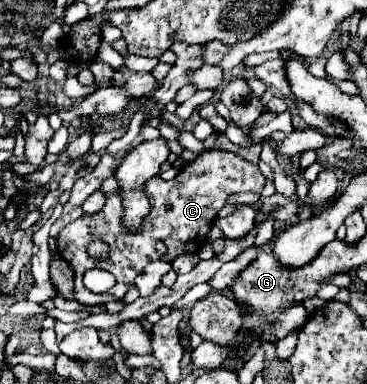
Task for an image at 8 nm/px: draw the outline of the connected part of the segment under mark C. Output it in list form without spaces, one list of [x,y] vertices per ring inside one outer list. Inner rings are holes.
[[[204,151],[198,155],[196,161],[186,163],[180,173],[164,181],[158,175],[150,179],[144,185],[146,197],[150,201],[150,213],[144,217],[142,227],[138,231],[130,231],[122,227],[124,219],[124,207],[122,207],[122,195],[112,193],[106,199],[106,205],[92,215],[82,215],[80,219],[68,223],[60,235],[58,235],[58,253],[62,259],[72,263],[72,269],[76,273],[76,297],[82,305],[104,305],[108,301],[122,301],[126,291],[134,285],[136,277],[140,271],[156,261],[156,259],[166,259],[172,263],[180,255],[188,253],[198,253],[202,243],[208,239],[208,233],[212,229],[214,219],[218,217],[218,211],[226,205],[228,197],[234,193],[256,193],[260,195],[266,185],[266,179],[258,165],[252,165],[244,161],[236,153],[228,151]],[[94,241],[102,241],[108,245],[110,255],[106,259],[94,259],[88,255],[88,245]],[[156,241],[166,241],[168,245],[168,255],[160,257],[154,249]],[[88,269],[106,269],[116,277],[116,285],[106,291],[106,293],[92,293],[82,285],[82,277]]]

